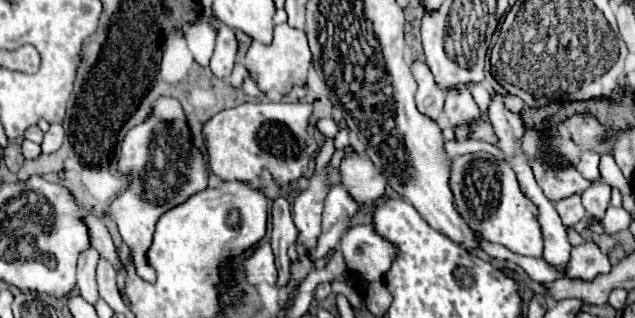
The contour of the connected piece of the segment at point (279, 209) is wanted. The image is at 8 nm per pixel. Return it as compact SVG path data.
M278 197L274 201L272 207L272 249L278 261L278 287L286 285L286 277L290 277L290 273L286 273L286 265L290 265L290 259L286 255L288 245L294 243L294 223L292 223L292 213L288 207L286 197Z

